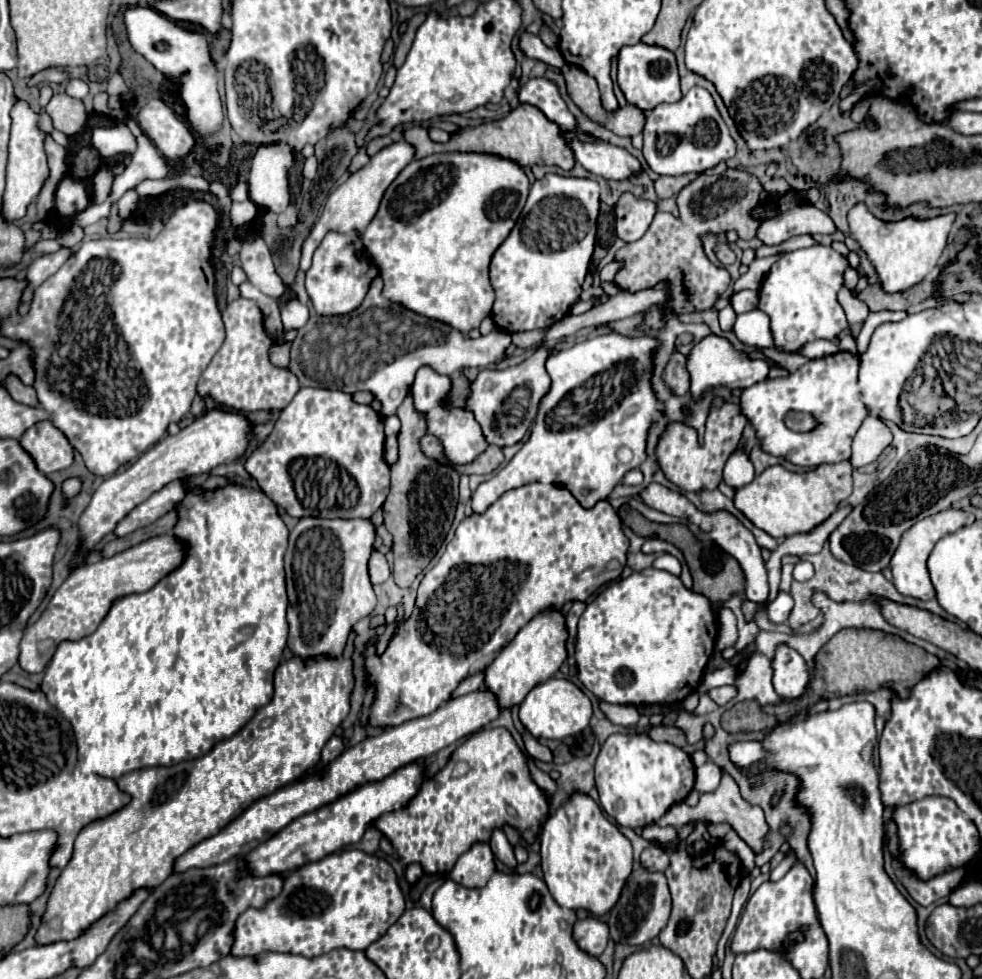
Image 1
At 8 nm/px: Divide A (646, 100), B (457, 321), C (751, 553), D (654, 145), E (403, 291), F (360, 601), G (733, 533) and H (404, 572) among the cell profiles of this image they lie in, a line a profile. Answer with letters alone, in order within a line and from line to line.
A
B E
C G
D
F
H

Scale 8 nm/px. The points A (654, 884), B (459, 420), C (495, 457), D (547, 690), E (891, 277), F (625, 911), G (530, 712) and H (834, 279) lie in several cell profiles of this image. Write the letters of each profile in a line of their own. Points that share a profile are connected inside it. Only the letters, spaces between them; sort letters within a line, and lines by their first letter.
A F
B
C
D G
E
H

